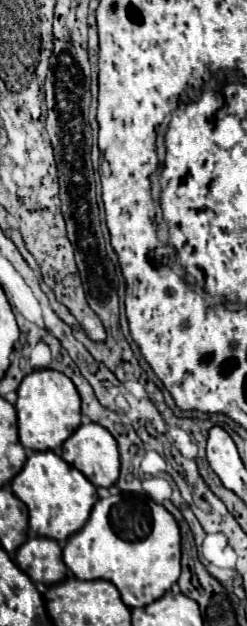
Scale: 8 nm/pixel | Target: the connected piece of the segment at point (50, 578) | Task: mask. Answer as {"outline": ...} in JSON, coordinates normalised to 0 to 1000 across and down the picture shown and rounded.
{"outline":[[[121,858],[65,880],[65,899],[130,928],[186,935],[251,928],[275,912],[251,896],[243,871],[186,858]]]}

